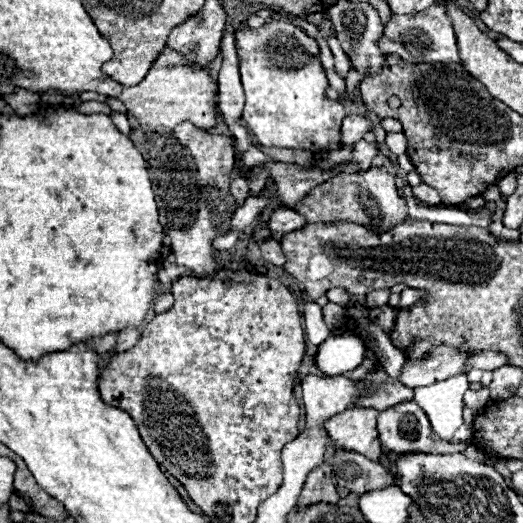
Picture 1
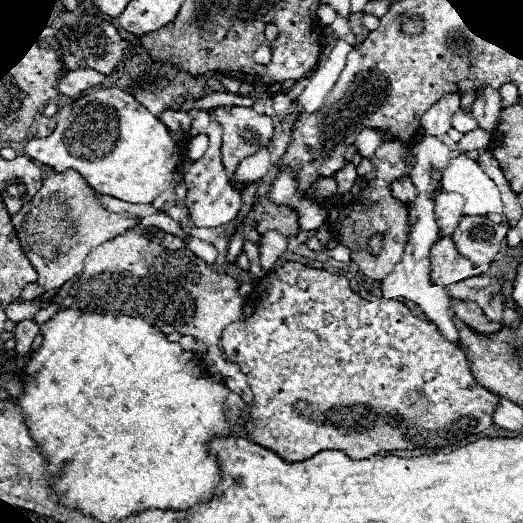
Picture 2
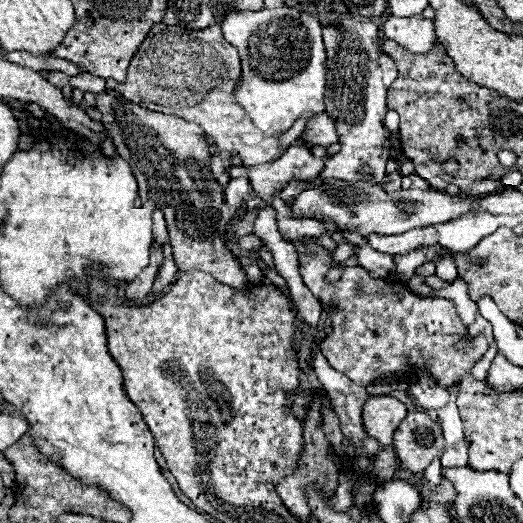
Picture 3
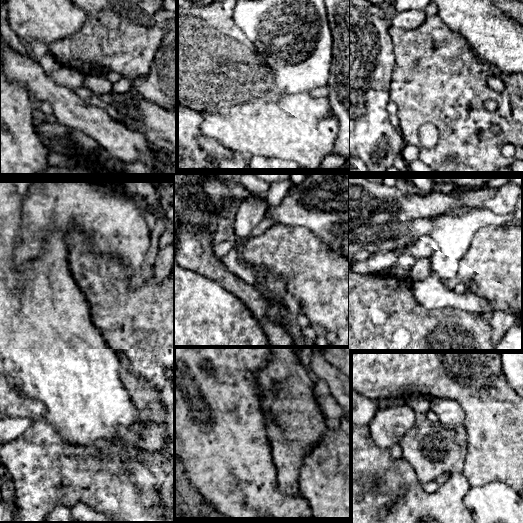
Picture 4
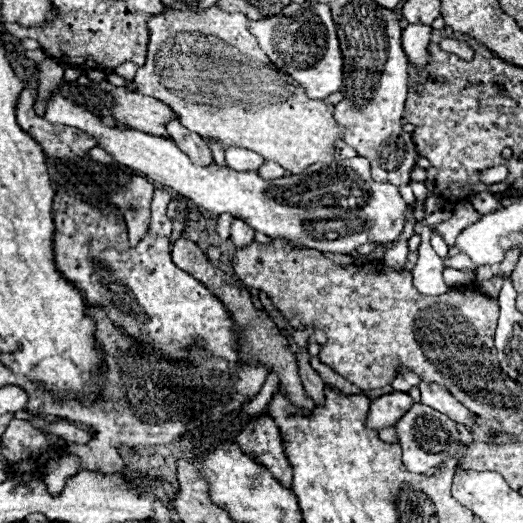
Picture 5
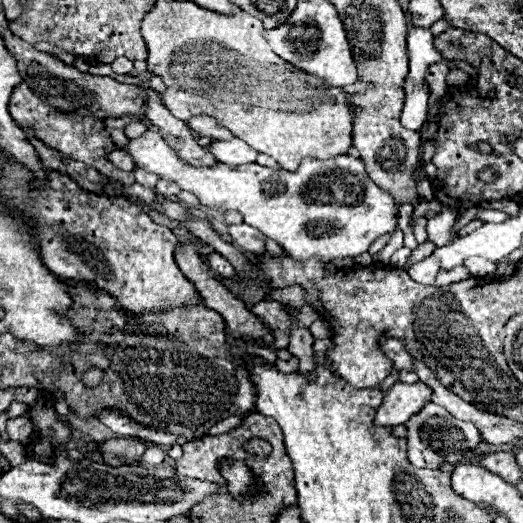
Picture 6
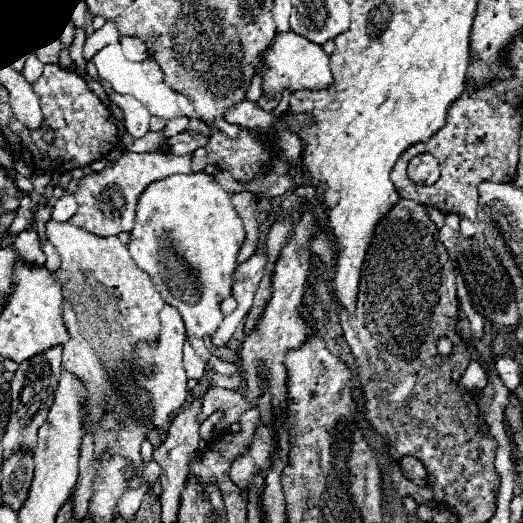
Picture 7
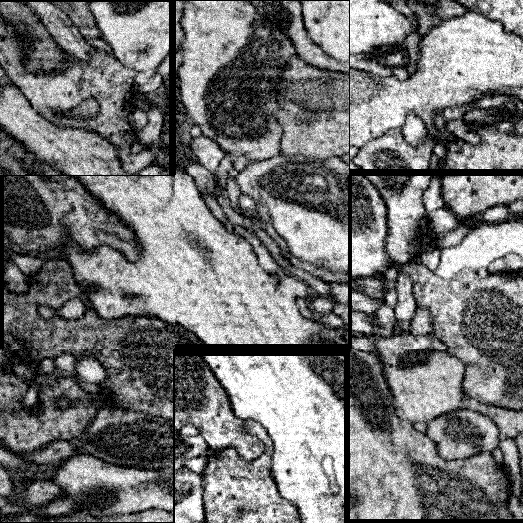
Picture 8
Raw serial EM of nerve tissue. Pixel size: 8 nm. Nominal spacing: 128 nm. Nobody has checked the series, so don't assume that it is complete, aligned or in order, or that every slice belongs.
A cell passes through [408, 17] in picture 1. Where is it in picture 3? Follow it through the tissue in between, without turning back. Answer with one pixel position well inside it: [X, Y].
[418, 35]

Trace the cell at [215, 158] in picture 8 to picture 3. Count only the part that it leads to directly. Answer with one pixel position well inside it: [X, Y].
[298, 163]

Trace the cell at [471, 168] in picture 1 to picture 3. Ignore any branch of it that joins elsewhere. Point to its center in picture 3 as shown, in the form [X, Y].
[439, 110]

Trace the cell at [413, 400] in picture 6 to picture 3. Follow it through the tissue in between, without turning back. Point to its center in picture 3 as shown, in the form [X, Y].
[382, 414]

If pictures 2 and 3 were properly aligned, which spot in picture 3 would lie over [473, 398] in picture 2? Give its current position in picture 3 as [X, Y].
[265, 510]

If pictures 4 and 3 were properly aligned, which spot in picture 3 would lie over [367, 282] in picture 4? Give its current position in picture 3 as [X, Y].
[370, 272]

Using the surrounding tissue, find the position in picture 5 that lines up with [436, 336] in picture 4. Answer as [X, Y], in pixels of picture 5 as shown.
[429, 326]

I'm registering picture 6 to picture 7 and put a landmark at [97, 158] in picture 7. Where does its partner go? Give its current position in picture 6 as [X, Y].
[435, 174]

